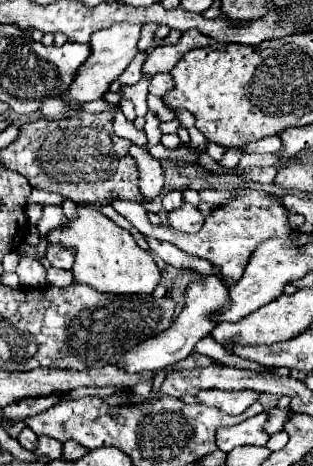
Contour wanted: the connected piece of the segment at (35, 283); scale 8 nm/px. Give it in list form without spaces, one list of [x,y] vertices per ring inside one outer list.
[[[20,259],[16,273],[20,277],[22,287],[28,289],[42,289],[46,285],[46,269],[36,259]]]

